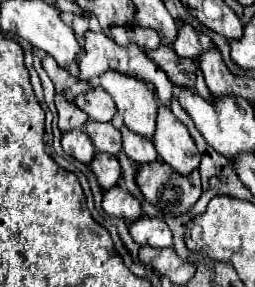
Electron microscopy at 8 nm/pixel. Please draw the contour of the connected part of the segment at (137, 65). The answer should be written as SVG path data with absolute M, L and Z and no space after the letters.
M87 32L85 34L85 44L83 44L83 56L79 58L79 80L89 80L91 76L99 76L103 74L107 68L111 70L119 70L123 74L131 74L131 76L137 76L149 84L153 84L157 96L159 96L159 102L163 106L169 106L169 100L173 96L173 84L167 80L165 72L153 62L149 60L149 56L145 54L143 48L139 48L137 44L127 44L127 46L119 46L111 36L107 36L105 32Z

